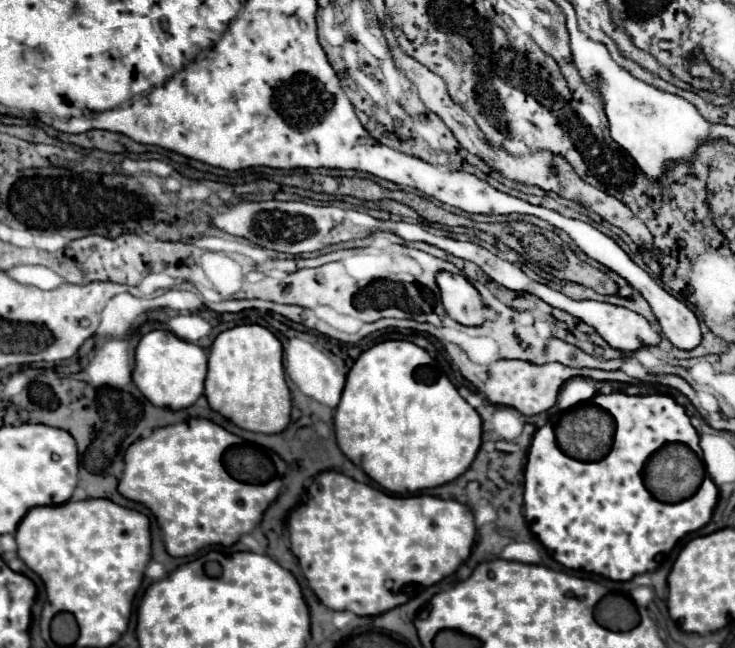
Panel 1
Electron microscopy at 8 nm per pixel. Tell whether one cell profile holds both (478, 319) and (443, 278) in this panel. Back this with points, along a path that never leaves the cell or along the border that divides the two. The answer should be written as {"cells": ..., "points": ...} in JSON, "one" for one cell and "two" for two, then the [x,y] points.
{"cells":"one","points":[[470,306]]}

